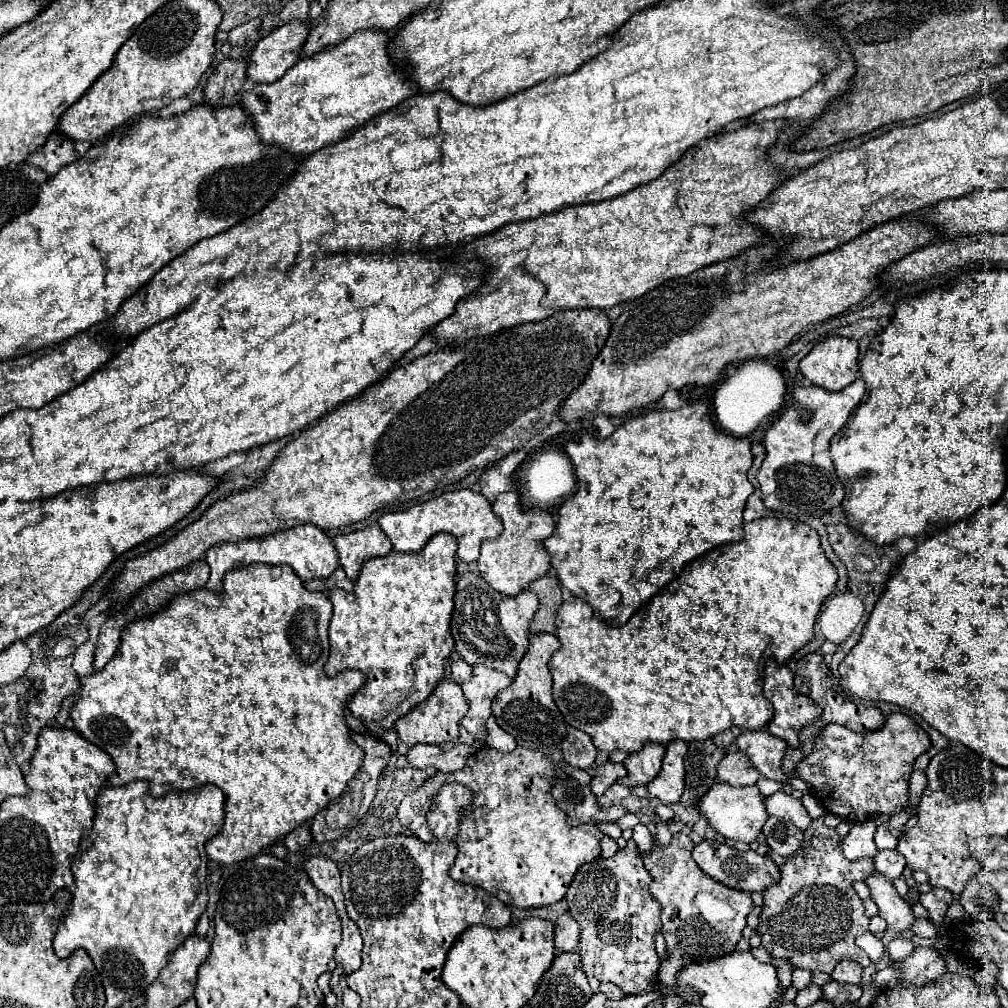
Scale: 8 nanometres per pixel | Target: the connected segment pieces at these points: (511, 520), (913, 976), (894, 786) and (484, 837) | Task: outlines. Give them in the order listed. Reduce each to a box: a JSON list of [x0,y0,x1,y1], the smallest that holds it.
[[477,491,555,597],[895,947,945,985],[791,713,929,823],[399,745,603,909]]

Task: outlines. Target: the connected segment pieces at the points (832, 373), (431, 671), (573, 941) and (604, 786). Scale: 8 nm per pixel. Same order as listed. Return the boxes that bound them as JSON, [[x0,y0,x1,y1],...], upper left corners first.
[[801,337,859,391],[325,535,457,735],[555,913,579,953],[591,763,627,795]]

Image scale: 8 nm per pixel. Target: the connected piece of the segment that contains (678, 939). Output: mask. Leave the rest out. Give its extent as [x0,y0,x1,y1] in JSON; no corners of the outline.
[643,833,753,989]

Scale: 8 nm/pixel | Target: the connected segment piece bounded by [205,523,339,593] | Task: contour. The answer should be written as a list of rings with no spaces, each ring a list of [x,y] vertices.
[[[311,523],[305,525],[297,525],[291,529],[281,529],[275,531],[271,535],[265,537],[251,537],[245,541],[221,541],[217,545],[213,545],[207,553],[207,563],[211,569],[211,577],[205,585],[207,591],[213,593],[221,593],[223,591],[223,575],[229,569],[239,569],[243,565],[251,565],[251,563],[263,563],[263,561],[273,561],[273,565],[289,565],[299,577],[301,581],[309,581],[309,579],[325,579],[331,573],[335,573],[335,569],[339,567],[337,561],[337,553],[331,545],[331,539],[317,527]]]

